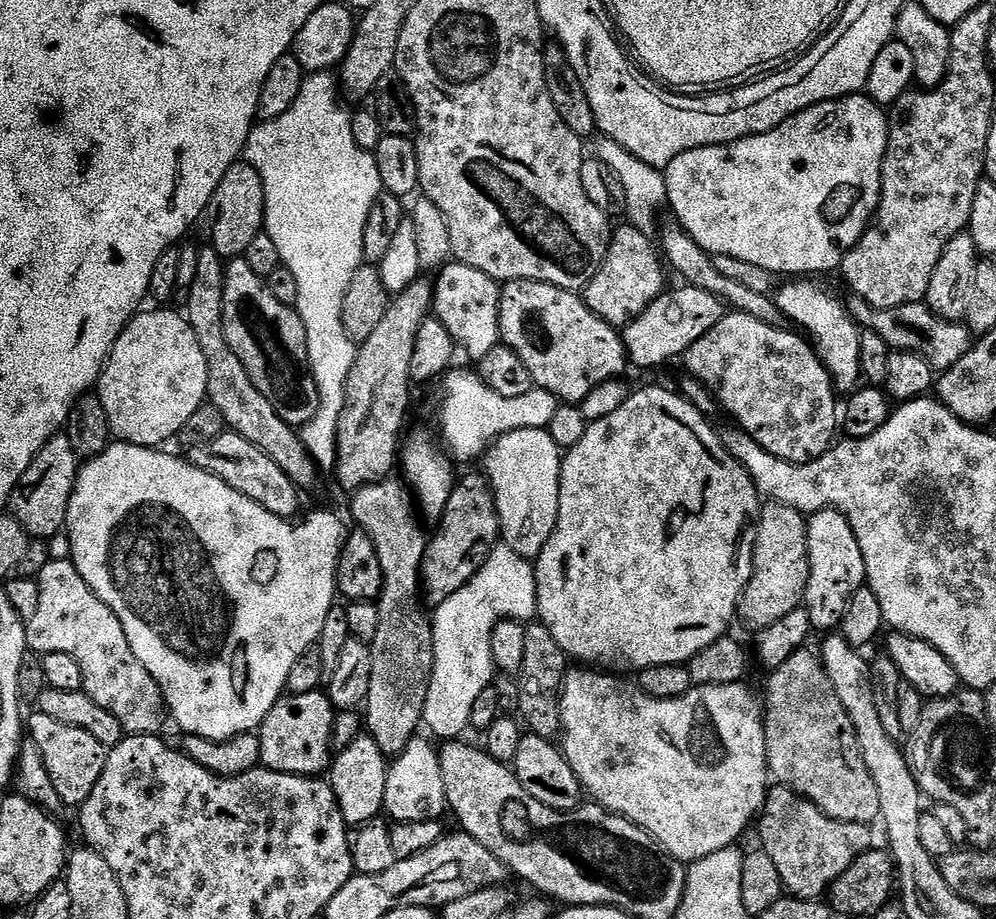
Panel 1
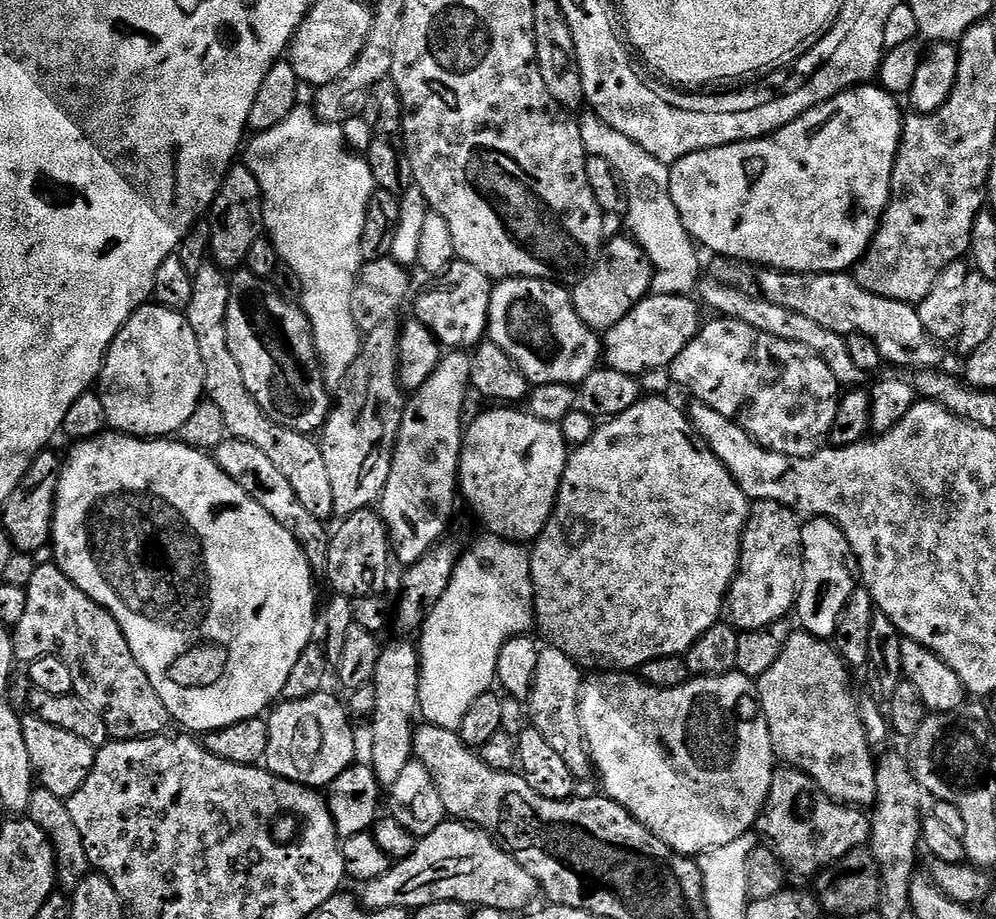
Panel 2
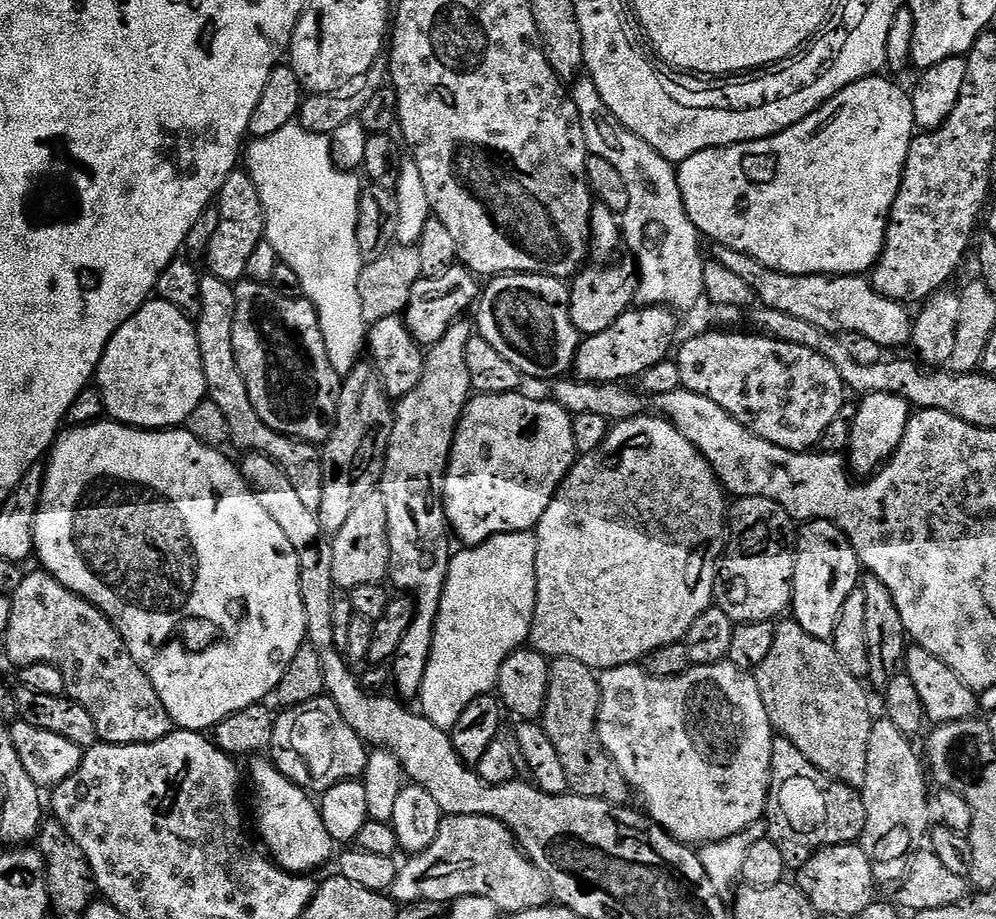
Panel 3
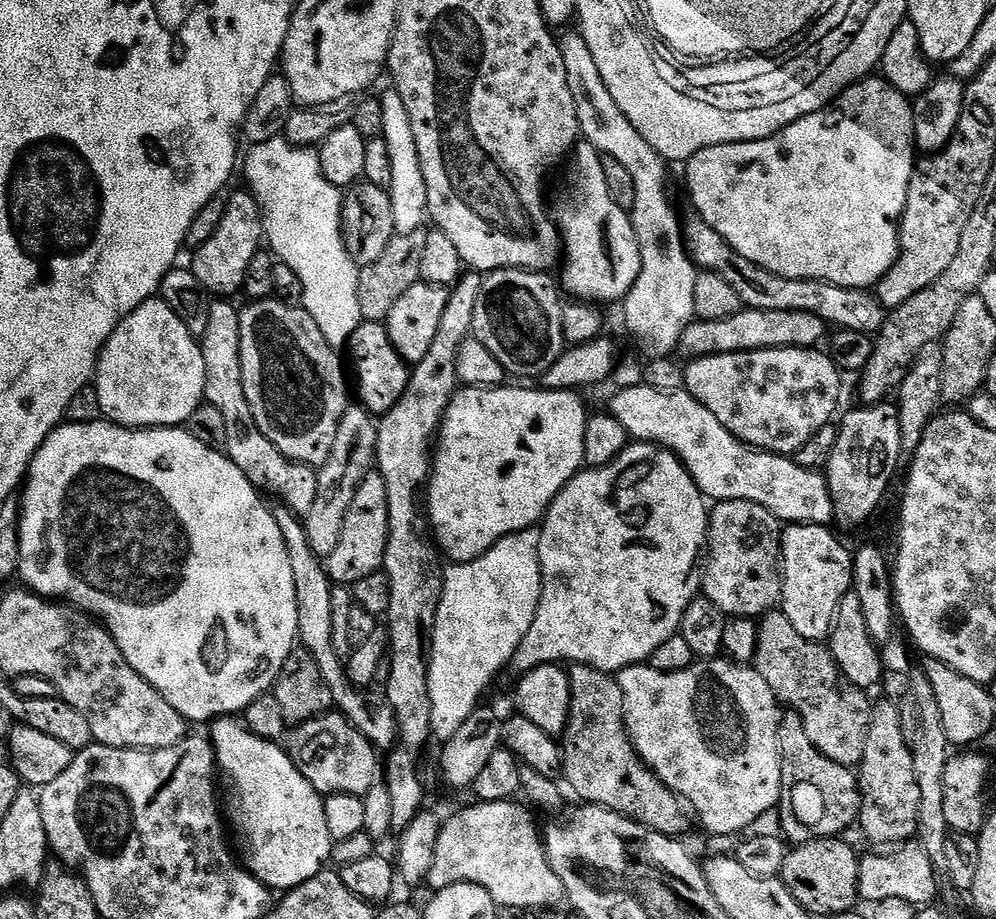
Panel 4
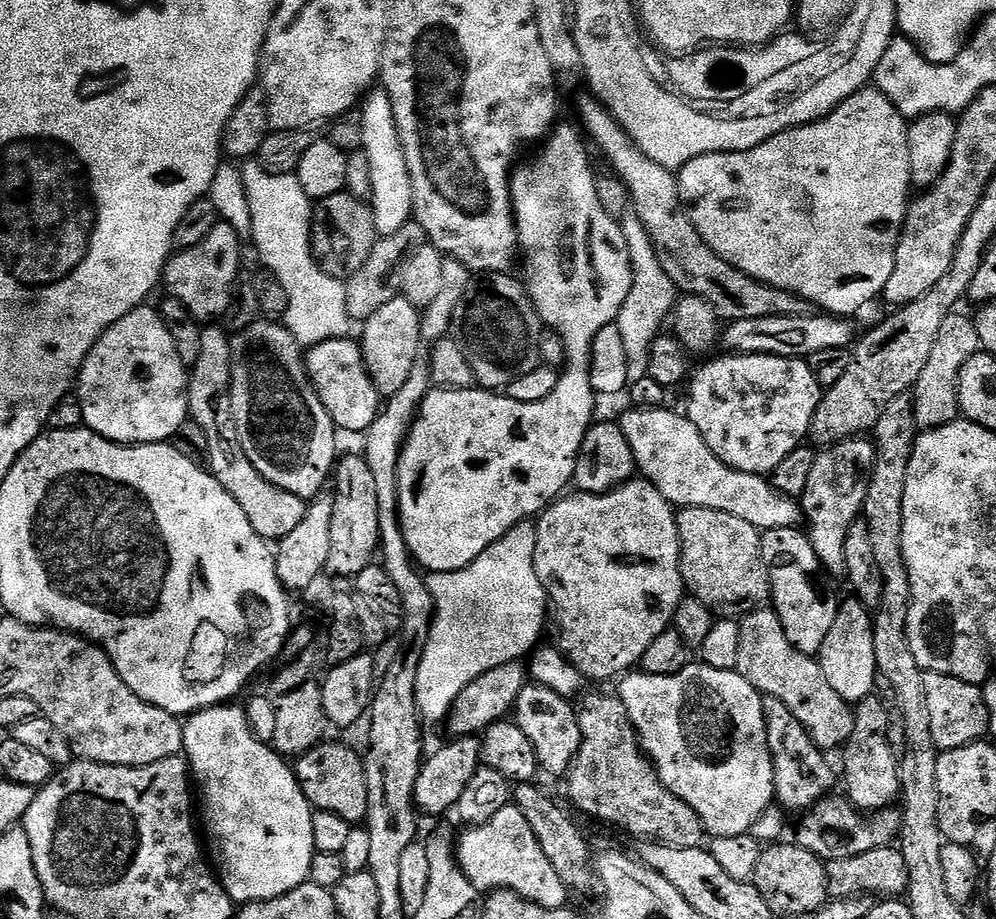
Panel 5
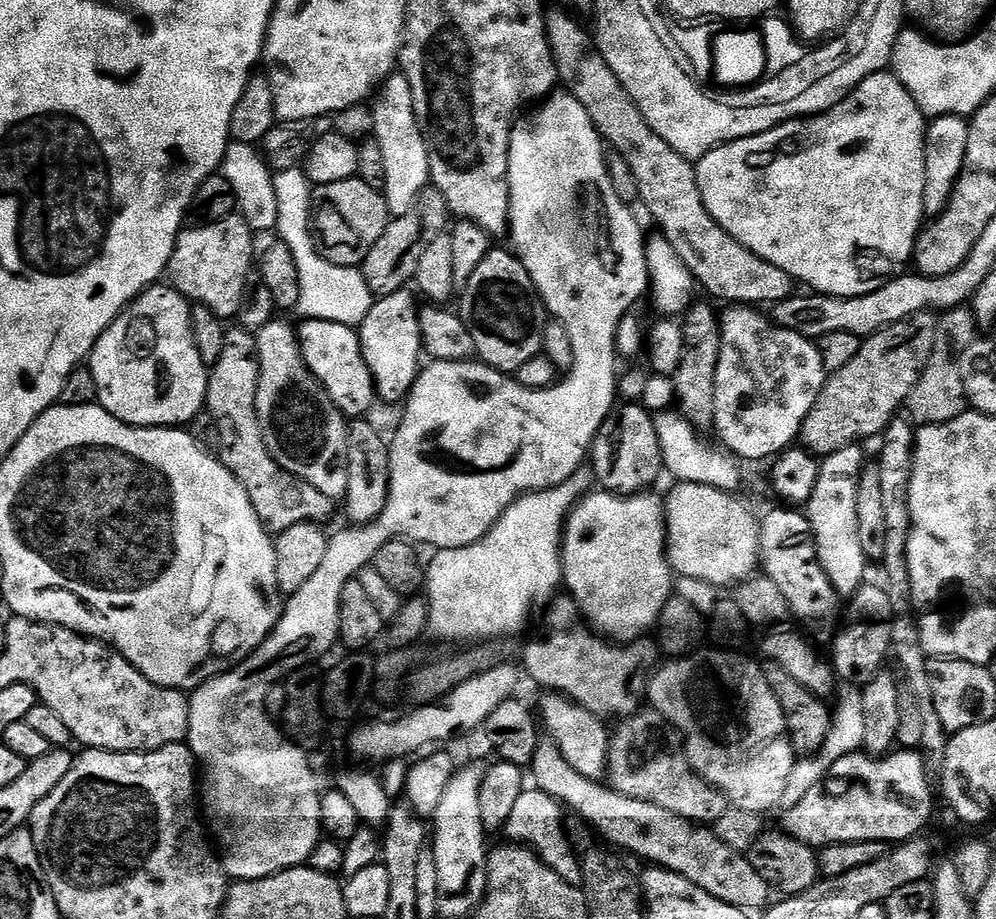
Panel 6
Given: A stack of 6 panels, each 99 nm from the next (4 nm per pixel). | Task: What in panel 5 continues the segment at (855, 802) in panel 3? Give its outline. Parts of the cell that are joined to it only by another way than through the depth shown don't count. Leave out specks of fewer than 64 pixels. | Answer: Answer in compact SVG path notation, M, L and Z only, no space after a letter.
M769 699L766 704L766 724L770 729L771 735L780 743L780 752L778 753L776 760L778 763L778 771L776 773L776 796L779 803L783 805L785 809L803 813L805 810L810 810L817 804L819 800L825 799L829 795L828 792L836 784L836 772L832 769L832 764L827 760L825 753L813 742L811 735L807 728L804 727L804 723L796 716L792 715L787 706L780 700Z

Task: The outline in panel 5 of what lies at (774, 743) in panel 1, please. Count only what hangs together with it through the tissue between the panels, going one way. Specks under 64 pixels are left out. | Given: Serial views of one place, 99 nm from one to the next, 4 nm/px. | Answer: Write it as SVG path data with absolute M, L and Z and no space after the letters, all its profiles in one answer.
M760 606L757 612L743 617L742 668L765 697L780 700L804 723L811 738L821 750L847 745L856 726L853 705L844 700L826 678L819 659L795 648L778 618L775 607Z

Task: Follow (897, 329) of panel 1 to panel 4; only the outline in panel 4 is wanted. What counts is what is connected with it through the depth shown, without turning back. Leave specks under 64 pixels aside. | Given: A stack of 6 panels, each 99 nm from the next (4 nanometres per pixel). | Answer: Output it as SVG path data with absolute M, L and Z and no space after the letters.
M695 210L683 213L682 231L684 250L693 264L699 271L718 274L718 278L722 278L732 287L741 305L757 308L763 312L790 310L791 312L814 314L823 320L825 325L832 327L833 324L833 329L865 334L879 332L880 327L884 324L886 309L871 291L862 288L834 286L825 280L782 278L782 274L774 274L762 266L750 262L750 258L742 258L742 254L735 252L730 246L730 242L726 242L726 238L722 238L722 234L718 234L718 230L711 228Z

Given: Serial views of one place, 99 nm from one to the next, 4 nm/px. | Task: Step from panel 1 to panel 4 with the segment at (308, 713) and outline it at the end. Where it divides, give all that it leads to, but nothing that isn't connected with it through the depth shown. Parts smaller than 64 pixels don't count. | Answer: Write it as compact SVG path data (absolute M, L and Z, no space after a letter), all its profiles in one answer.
M329 710L323 716L316 716L312 720L306 720L299 725L298 732L304 735L304 741L300 744L300 749L294 753L296 761L296 771L299 775L314 786L314 790L321 796L337 796L338 794L350 794L351 796L363 797L378 782L378 773L382 768L382 760L378 757L378 749L366 739L358 729L353 726L346 717L340 715L335 710Z

